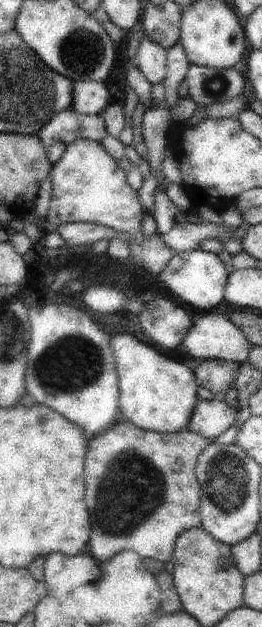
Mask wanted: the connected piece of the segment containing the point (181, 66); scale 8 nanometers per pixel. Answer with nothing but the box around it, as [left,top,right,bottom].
[163,42,191,106]

